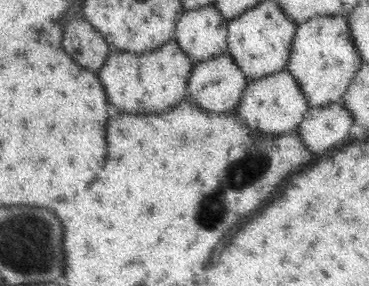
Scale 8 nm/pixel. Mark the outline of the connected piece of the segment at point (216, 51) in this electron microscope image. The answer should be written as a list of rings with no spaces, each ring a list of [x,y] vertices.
[[[214,4],[183,11],[175,28],[175,39],[194,61],[206,61],[227,52],[226,20]]]

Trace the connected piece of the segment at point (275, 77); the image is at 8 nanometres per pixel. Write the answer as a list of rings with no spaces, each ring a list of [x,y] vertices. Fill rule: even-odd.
[[[285,69],[248,82],[235,112],[241,121],[255,132],[280,136],[296,131],[309,107],[296,79]]]

